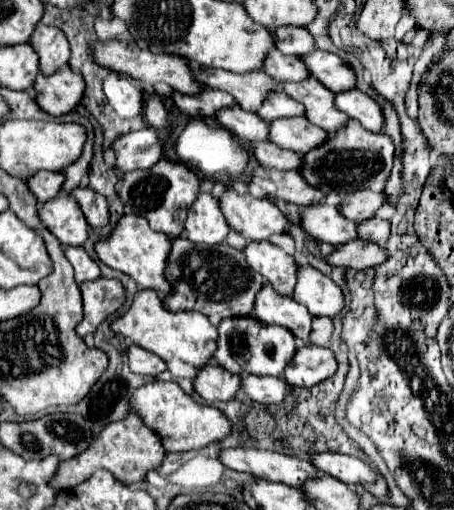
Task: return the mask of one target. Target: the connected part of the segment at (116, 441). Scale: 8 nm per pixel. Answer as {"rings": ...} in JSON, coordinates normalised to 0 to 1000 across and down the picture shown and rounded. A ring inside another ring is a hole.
{"rings":[[[284,810],[271,825],[253,825],[249,833],[236,833],[200,865],[200,873],[196,873],[196,880],[187,880],[187,888],[174,888],[170,896],[139,904],[126,931],[117,935],[112,951],[126,959],[161,959],[165,951],[192,943],[196,931],[205,931],[218,920],[244,924],[258,939],[284,943],[284,951],[306,947],[306,943],[319,943],[328,924],[346,924],[355,916],[363,892],[368,892],[368,884],[355,873],[355,857],[346,857],[346,849],[337,849],[337,841],[324,841],[324,833],[311,829],[311,818],[302,818],[302,810]]]}

